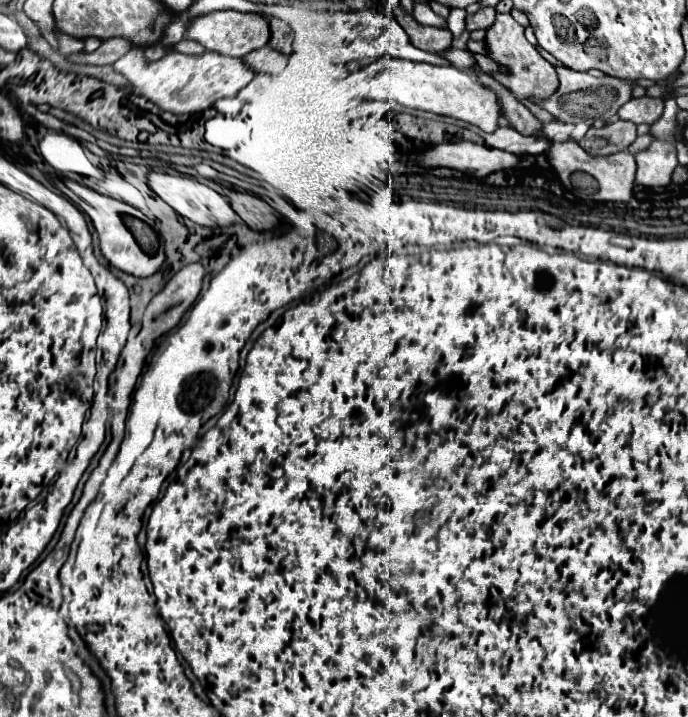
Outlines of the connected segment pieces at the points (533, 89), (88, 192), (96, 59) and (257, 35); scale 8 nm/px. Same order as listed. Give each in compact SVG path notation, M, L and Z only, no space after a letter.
M508 13L496 15L494 25L486 33L486 43L488 43L488 49L490 49L490 59L508 67L508 75L494 73L494 79L498 79L504 87L508 87L518 99L550 97L556 91L558 77L556 77L552 63L542 59L540 53L528 43L528 39L524 37L524 27L520 23L516 23L512 15L508 15Z
M60 179L60 181L56 183L56 187L60 189L60 193L64 193L64 197L68 197L80 211L84 211L84 213L92 219L92 225L96 227L98 237L100 237L100 251L102 251L102 255L110 261L112 267L116 267L116 269L120 269L120 271L124 271L124 273L130 273L130 275L134 275L134 277L150 277L150 275L154 275L154 273L158 273L158 271L162 269L162 265L164 265L164 261L166 261L164 247L159 248L158 253L152 256L146 255L146 253L138 247L138 243L134 241L132 233L126 229L126 225L124 225L124 221L122 221L122 215L138 217L138 219L142 219L142 221L146 221L148 225L154 227L154 221L152 221L152 219L148 219L144 213L140 213L138 209L134 209L134 207L128 205L128 203L116 201L116 199L112 199L112 197L104 197L104 195L100 195L100 193L96 193L96 191L84 187L84 185L80 185L80 183L74 183L74 181L70 181L70 179Z
M108 39L102 41L102 45L94 53L72 53L66 59L70 63L86 63L86 65L112 65L118 61L124 53L128 53L130 47L124 39Z
M212 11L194 17L184 31L184 39L204 45L208 51L216 51L228 57L244 57L250 51L264 47L270 41L268 19L262 13L242 13L242 11Z

